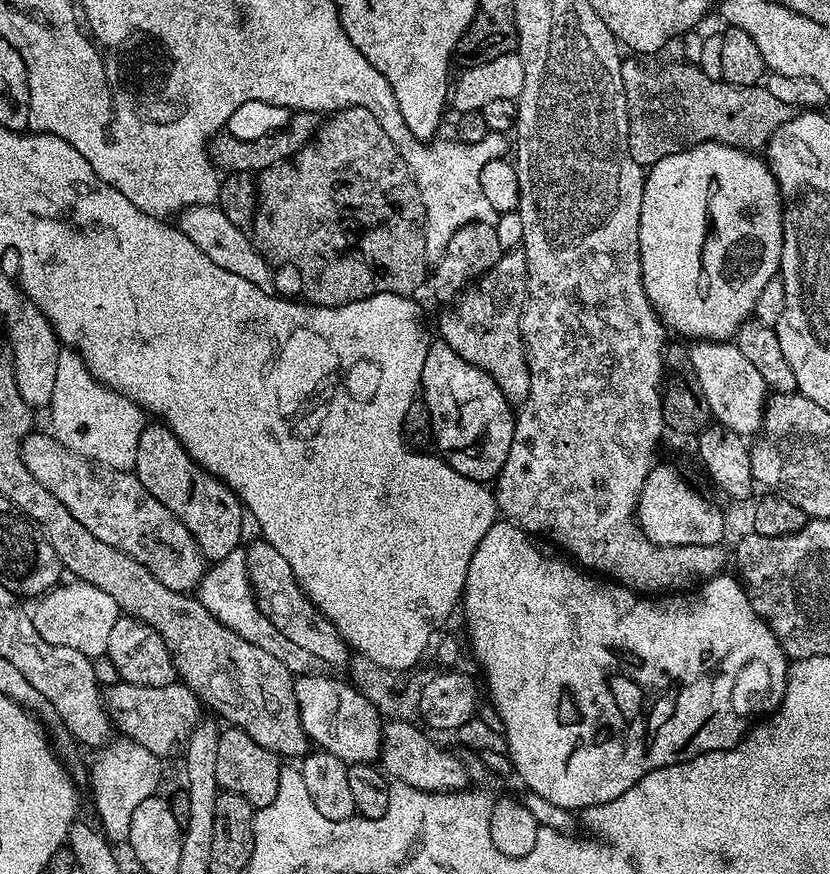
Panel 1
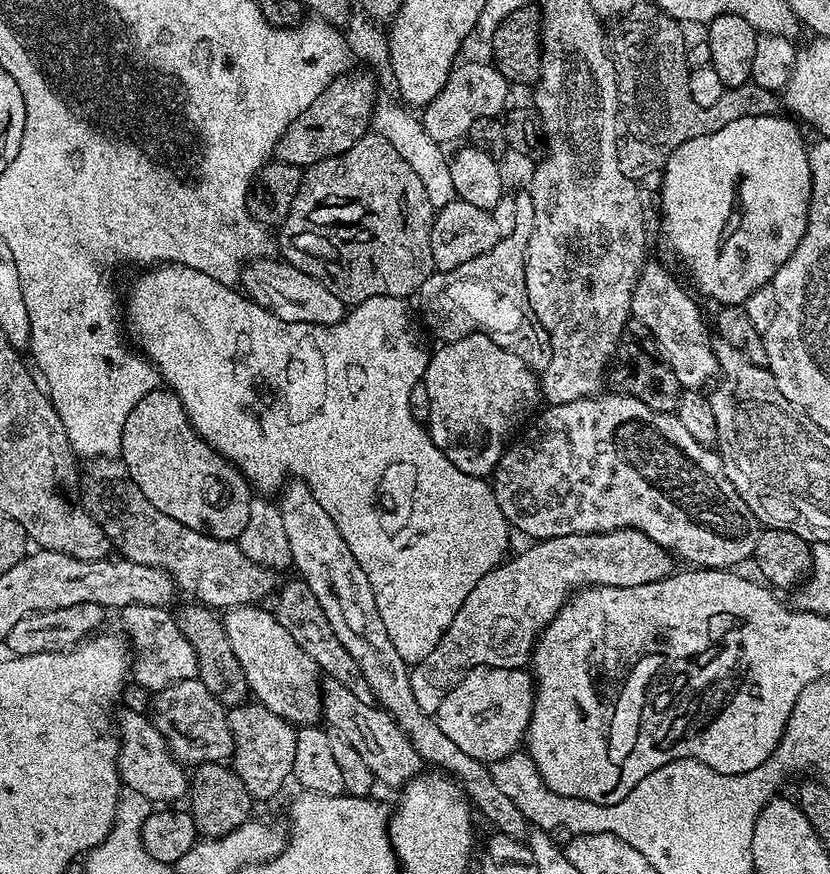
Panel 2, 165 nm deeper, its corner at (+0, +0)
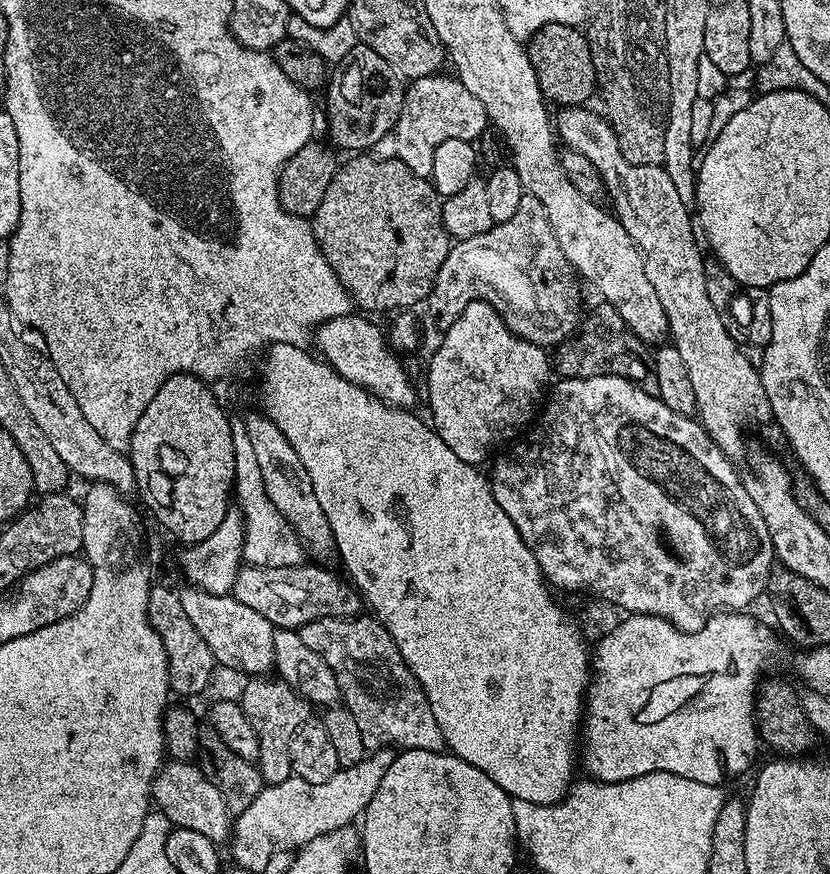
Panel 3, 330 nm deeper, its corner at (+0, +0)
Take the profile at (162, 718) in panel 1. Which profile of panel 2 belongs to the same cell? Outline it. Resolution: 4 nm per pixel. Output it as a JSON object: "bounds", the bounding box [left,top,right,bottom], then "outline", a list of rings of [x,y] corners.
{"bounds":[150,678,234,766],"outline":[[[198,678],[171,684],[170,687],[163,688],[160,692],[155,693],[151,697],[150,719],[152,725],[160,731],[162,738],[168,743],[168,748],[181,764],[199,766],[201,764],[231,761],[234,738],[230,734],[226,708],[210,690],[206,690],[206,686]]]}

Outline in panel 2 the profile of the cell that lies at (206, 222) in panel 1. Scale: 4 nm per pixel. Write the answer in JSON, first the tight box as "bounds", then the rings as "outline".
{"bounds":[239,258,346,324],"outline":[[[283,258],[272,259],[249,260],[241,271],[239,283],[255,304],[270,310],[270,314],[286,322],[336,324],[343,320],[346,306],[338,298],[334,298],[334,294],[330,294],[330,290],[326,290],[322,282],[310,278],[310,274],[298,270]]]}

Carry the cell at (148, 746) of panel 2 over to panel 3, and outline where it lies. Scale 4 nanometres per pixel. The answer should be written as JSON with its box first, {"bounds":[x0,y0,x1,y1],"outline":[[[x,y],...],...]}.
{"bounds":[151,759,233,842],"outline":[[[169,759],[167,763],[157,772],[154,782],[152,783],[151,803],[177,828],[194,830],[198,834],[203,834],[205,838],[210,838],[217,842],[227,841],[229,839],[233,817],[228,811],[223,794],[214,786],[211,775],[206,774],[203,767],[195,768],[195,763],[186,760]]]}

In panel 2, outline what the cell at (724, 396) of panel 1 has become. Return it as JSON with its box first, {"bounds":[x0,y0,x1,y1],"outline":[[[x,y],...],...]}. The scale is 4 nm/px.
{"bounds":[631,263,718,389],"outline":[[[645,263],[640,275],[636,277],[632,286],[631,319],[637,320],[652,335],[653,342],[664,355],[663,363],[674,374],[674,378],[678,378],[681,389],[703,389],[703,384],[707,385],[717,375],[718,365],[709,325],[708,328],[704,325],[695,302],[662,265]]]}

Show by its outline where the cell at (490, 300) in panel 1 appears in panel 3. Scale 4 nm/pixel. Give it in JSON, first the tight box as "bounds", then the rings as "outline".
{"bounds":[426,194,580,350],"outline":[[[525,194],[522,198],[522,202],[518,205],[518,211],[515,212],[514,218],[510,218],[501,224],[493,224],[490,230],[486,230],[486,234],[474,234],[474,238],[456,240],[455,243],[449,247],[446,262],[442,262],[442,270],[438,270],[438,274],[434,278],[434,286],[428,295],[426,309],[428,308],[429,314],[432,315],[433,322],[437,324],[437,329],[443,330],[445,328],[449,328],[449,326],[455,322],[458,318],[458,314],[462,314],[462,310],[466,310],[469,300],[485,300],[486,303],[494,305],[497,314],[504,319],[506,326],[514,333],[515,336],[521,336],[523,340],[530,342],[539,348],[552,350],[563,344],[569,336],[575,333],[578,327],[578,316],[576,320],[576,311],[580,308],[580,304],[577,300],[580,294],[576,290],[576,284],[572,281],[571,275],[573,276],[573,273],[570,271],[569,262],[562,254],[562,250],[554,238],[554,230],[546,218],[546,210],[542,210],[542,202],[538,198]]]}

